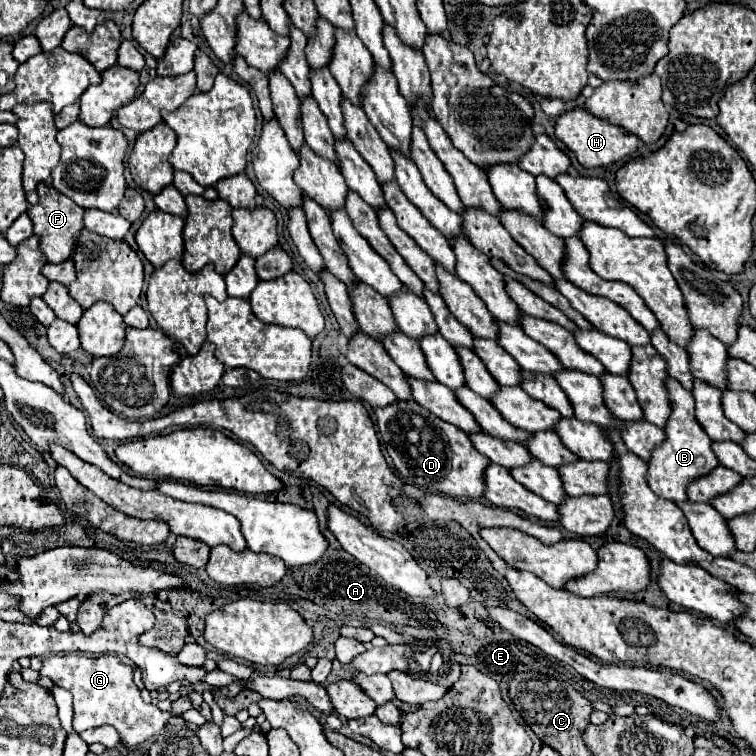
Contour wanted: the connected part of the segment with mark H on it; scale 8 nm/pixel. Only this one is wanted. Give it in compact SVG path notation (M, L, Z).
M574 108L574 110L568 110L562 116L558 116L554 134L558 140L562 140L568 146L568 150L572 150L576 154L578 162L584 168L608 166L608 164L614 164L614 162L622 160L624 156L630 156L638 150L638 138L634 134L628 134L624 128L604 122L582 108Z

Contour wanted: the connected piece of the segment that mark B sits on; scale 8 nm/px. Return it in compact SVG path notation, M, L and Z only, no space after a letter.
M670 376L664 380L668 388L668 400L670 400L670 418L664 426L664 442L652 450L652 456L648 460L648 472L646 472L646 482L648 486L662 498L680 502L688 500L686 498L686 486L688 482L696 480L698 476L708 474L718 466L716 456L712 452L712 440L708 434L700 428L700 424L694 418L694 400L688 390L682 388L682 384L676 384Z

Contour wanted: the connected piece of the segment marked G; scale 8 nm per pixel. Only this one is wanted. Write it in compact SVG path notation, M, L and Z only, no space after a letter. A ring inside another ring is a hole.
M54 654L46 656L40 668L42 676L48 676L56 686L68 690L74 696L74 730L80 734L88 728L98 728L102 724L112 724L122 744L136 748L138 744L150 740L158 730L162 730L172 716L182 716L190 710L190 700L178 698L172 702L170 712L162 712L154 704L144 704L140 690L132 680L132 666L124 664L114 654L88 656L88 654Z

